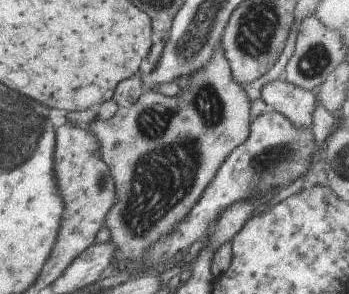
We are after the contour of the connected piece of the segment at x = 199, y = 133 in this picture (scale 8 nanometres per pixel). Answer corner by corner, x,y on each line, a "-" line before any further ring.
221,41
213,47
209,63
197,71
191,71
186,80
185,89
179,87
176,97
153,96
146,89
135,103
119,107
111,119
93,120
87,126
99,141
99,157
115,181
115,203
107,211
103,226
109,229
109,242
115,247
115,255
127,257
128,263
139,261
151,243
169,235
169,231
185,219
187,211
202,196
203,189
215,176
219,165
247,139
251,99
243,86
235,83
231,67
223,57

